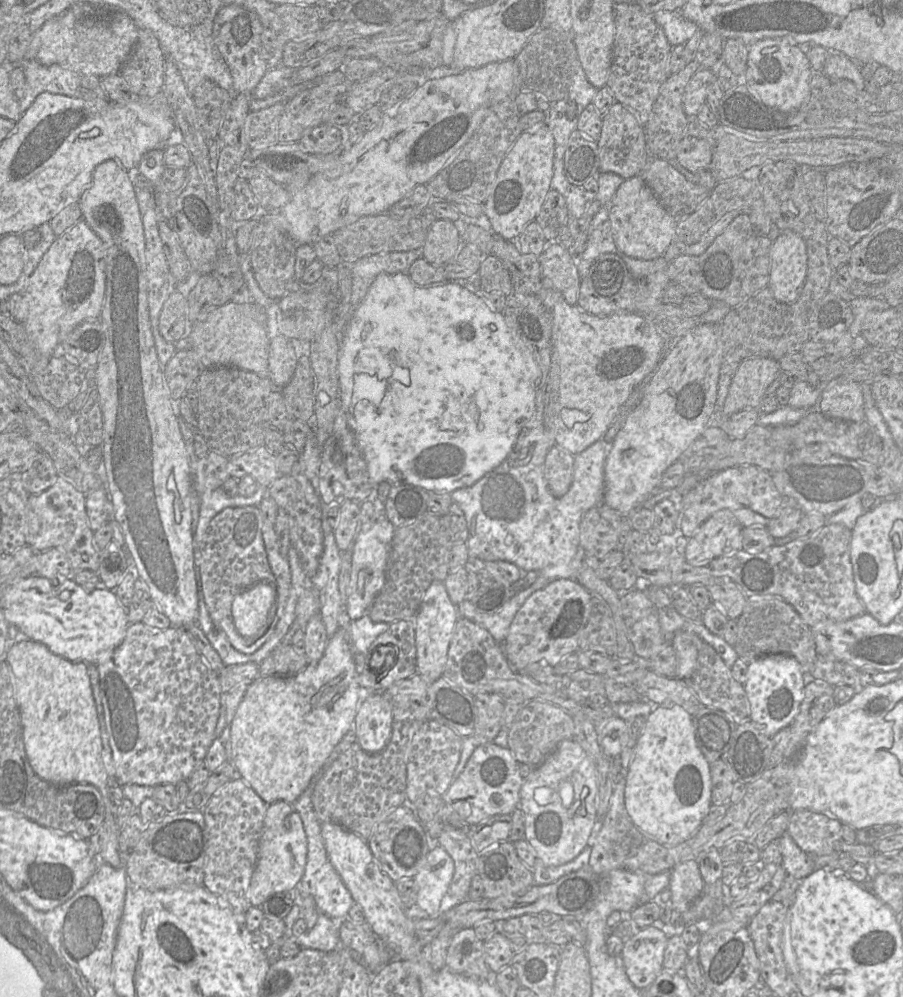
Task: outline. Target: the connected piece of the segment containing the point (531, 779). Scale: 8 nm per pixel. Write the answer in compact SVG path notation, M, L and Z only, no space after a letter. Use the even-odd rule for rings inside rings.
M573 738L563 740L557 749L539 766L535 767L533 772L523 781L520 789L520 802L521 808L525 818L525 840L532 846L536 857L540 859L547 866L560 866L575 859L587 846L589 837L592 833L592 828L597 819L597 772L595 760L590 757L580 744Z

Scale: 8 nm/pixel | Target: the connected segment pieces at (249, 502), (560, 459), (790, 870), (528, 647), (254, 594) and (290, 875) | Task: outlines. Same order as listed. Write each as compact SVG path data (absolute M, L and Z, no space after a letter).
M258 486L257 491L248 497L228 496L222 488L218 488L211 493L204 494L200 497L200 514L197 527L193 531L194 536L200 536L205 533L210 521L220 511L227 507L238 506L257 506L262 498L268 493L268 488Z
M553 445L547 452L544 462L544 477L551 494L557 498L565 495L573 481L574 455Z
M787 832L777 840L777 843L786 874L797 880L802 880L816 869L811 856L801 850Z
M560 578L533 592L515 614L502 644L510 664L523 671L533 663L557 666L570 653L579 651L581 633L591 614L591 593L575 579Z
M258 583L237 595L232 603L232 619L239 637L256 636L265 626L273 602L267 583Z
M277 801L268 805L258 845L257 862L247 891L252 907L259 907L269 896L294 891L305 870L307 837L300 815L292 804Z

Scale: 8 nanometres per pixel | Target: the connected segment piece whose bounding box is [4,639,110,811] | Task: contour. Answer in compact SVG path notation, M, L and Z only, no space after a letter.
M29 639L14 642L4 660L13 674L24 747L31 768L53 785L94 785L102 795L104 811L110 809L109 777L103 765L100 726L87 664L69 661Z

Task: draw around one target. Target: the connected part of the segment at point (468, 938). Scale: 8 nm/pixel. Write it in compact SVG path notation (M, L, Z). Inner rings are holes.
M473 928L461 929L453 935L445 968L477 981L487 981L490 969L485 962L484 942L478 939Z

